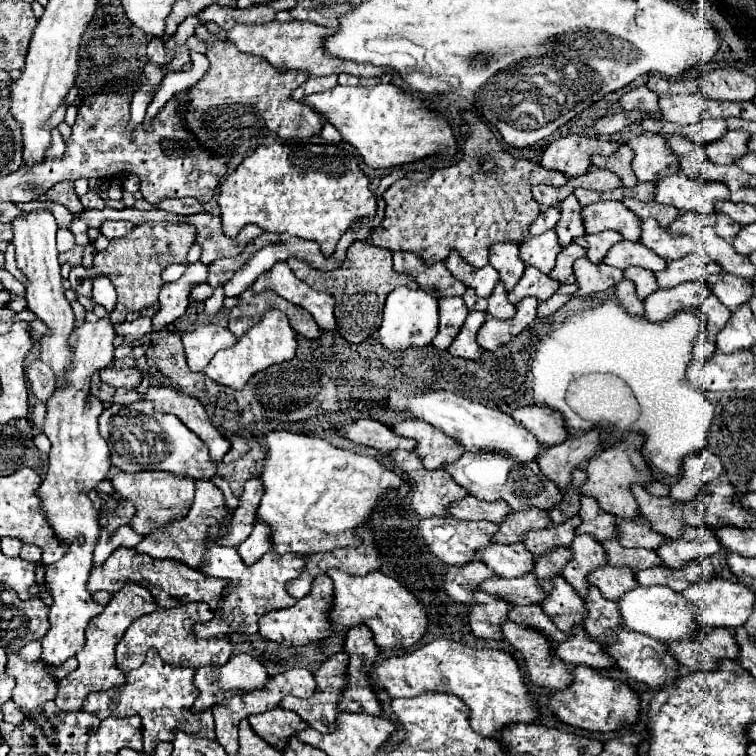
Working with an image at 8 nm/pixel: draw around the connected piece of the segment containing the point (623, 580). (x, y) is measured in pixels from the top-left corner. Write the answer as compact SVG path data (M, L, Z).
M606 565L602 569L592 571L588 581L590 581L590 585L598 587L600 593L610 601L620 599L620 595L632 591L632 587L638 585L634 569L614 567L614 565Z

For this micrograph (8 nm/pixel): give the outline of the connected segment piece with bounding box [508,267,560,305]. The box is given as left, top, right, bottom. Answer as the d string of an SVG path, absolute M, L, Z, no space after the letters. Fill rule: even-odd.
M526 267L522 279L516 283L516 287L508 293L508 301L518 305L524 297L536 297L538 301L546 301L554 295L554 291L560 287L558 281L550 279L536 267Z

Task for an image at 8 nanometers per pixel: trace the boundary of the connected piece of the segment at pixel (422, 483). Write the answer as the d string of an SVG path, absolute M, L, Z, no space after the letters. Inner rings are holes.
M392 451L392 461L412 483L412 509L422 517L448 517L448 507L464 499L468 491L460 487L446 469L428 471L414 451Z

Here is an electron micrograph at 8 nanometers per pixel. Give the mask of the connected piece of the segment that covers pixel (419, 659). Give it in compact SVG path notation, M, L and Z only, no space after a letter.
M436 639L414 653L382 661L376 669L376 681L394 699L416 697L428 691L460 697L470 707L472 729L492 739L500 739L500 729L510 723L536 723L540 717L516 659L496 649L474 649L448 639Z

